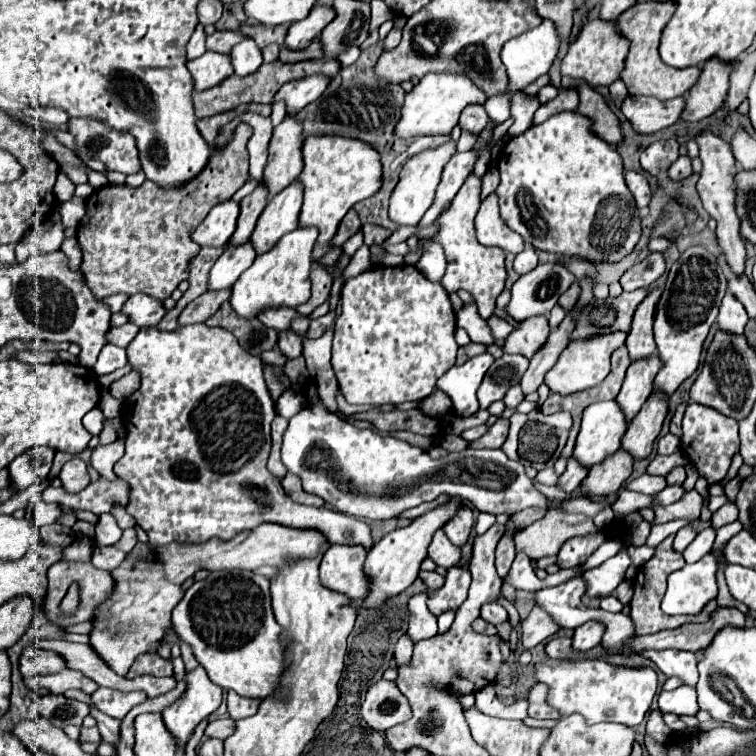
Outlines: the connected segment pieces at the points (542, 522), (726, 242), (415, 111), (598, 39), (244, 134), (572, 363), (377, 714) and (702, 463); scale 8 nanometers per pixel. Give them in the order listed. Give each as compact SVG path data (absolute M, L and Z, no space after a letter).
M550 510L544 518L536 520L524 530L516 530L512 540L516 552L524 552L528 558L544 558L546 552L558 552L568 538L594 532L596 526L590 518L580 514L564 514Z
M702 130L696 136L696 144L700 148L700 160L702 160L702 172L700 172L700 180L698 180L698 194L700 200L706 208L706 212L716 220L718 228L716 228L716 236L718 236L718 244L722 248L722 254L726 256L730 268L734 272L744 272L744 260L746 260L746 250L744 250L744 240L740 236L740 220L734 212L734 198L736 198L736 186L734 186L734 174L736 174L736 160L732 156L730 146L716 134Z
M426 74L412 92L406 94L404 104L400 108L400 120L394 128L394 136L400 138L416 138L416 136L436 136L450 134L458 124L460 112L468 104L484 104L486 96L480 88L472 84L472 80L464 74Z
M588 20L576 42L570 44L568 54L562 60L562 76L572 76L572 78L584 78L590 86L610 86L622 72L624 68L624 58L628 54L630 40L618 32L616 22L606 22L606 20Z
M246 122L238 124L230 144L214 150L206 168L178 188L158 188L152 180L138 188L108 184L86 198L86 214L76 238L82 250L82 272L94 296L106 298L120 292L134 296L142 292L164 300L188 278L188 264L200 252L190 234L216 204L230 200L248 180L246 142L250 136L252 128Z
M610 332L608 336L590 336L590 340L572 340L560 354L558 364L546 374L544 382L552 392L558 394L572 394L598 386L610 372L610 354L624 344L626 336L628 336L626 332Z
M378 680L368 688L366 700L360 706L360 714L366 724L378 732L392 728L394 724L410 720L410 702L394 682Z
M696 402L688 404L682 420L682 450L696 466L696 470L708 480L708 484L716 484L726 476L732 456L738 452L738 444L738 422L734 418L722 416L710 406L702 406Z

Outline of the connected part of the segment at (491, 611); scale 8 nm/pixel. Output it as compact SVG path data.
M488 602L488 604L484 604L484 606L482 606L480 616L482 616L486 622L494 624L494 626L498 626L498 624L502 624L502 622L506 622L506 620L508 620L506 610L504 610L498 602Z

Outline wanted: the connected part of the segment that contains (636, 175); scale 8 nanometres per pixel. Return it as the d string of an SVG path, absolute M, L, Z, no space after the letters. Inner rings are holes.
M628 170L626 172L626 184L628 184L630 192L634 194L636 206L638 208L646 208L648 202L650 202L650 186L648 186L648 180L640 172Z

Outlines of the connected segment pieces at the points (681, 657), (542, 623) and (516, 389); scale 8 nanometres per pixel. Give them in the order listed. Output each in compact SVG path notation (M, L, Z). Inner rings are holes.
M648 650L642 652L646 658L650 658L660 672L664 672L668 678L680 678L686 686L694 688L696 684L696 656L694 652L680 652L680 650Z
M534 606L530 616L520 622L520 630L522 630L522 644L524 648L530 650L536 644L548 640L558 630L558 624L542 608Z
M519 383L512 386L510 390L506 393L503 401L508 408L516 408L521 401L524 400L524 395L520 388Z

